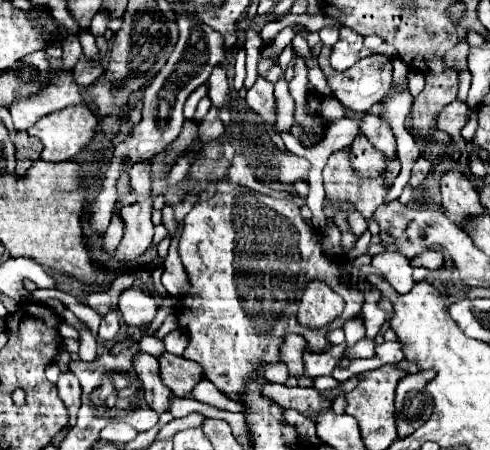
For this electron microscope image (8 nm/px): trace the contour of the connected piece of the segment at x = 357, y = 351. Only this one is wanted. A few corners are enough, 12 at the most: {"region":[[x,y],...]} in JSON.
{"region":[[367,336],[345,348],[343,358],[372,358],[375,342]]}

